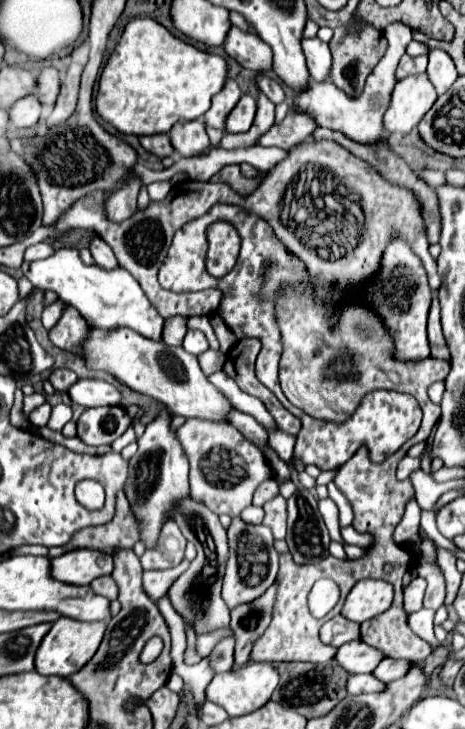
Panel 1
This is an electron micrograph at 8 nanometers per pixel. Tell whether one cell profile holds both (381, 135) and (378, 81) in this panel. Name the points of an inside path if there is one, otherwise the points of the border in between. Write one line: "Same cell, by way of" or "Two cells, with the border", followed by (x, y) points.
Same cell, by way of (379, 133)

